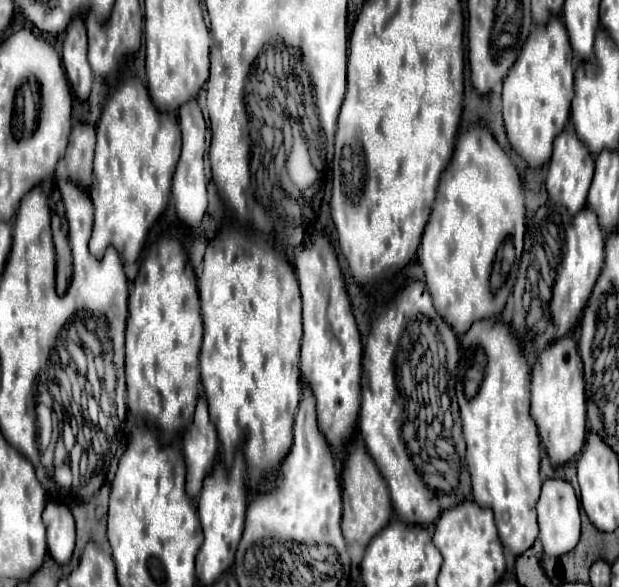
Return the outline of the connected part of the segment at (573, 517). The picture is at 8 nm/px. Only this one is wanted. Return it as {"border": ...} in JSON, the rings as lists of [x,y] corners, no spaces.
{"border":[[[549,479],[543,483],[543,491],[537,501],[537,521],[539,521],[539,541],[543,543],[545,555],[561,557],[577,545],[581,521],[579,521],[579,501],[575,497],[571,483],[563,479]]]}

